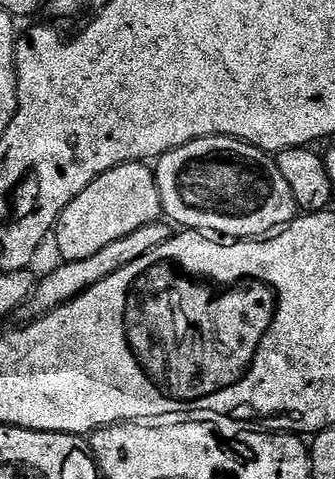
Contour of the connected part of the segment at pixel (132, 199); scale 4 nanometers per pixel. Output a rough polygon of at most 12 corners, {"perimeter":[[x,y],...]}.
{"perimeter":[[145,162],[96,177],[52,232],[65,262],[159,222]]}

